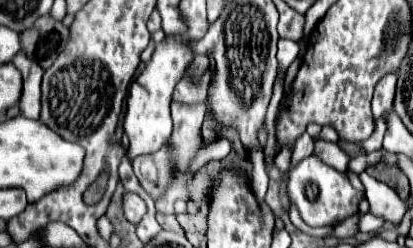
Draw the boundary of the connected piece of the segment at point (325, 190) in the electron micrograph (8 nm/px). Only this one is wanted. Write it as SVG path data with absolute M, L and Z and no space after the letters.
M309 155L289 171L287 197L297 207L301 219L309 227L321 227L321 225L331 225L335 219L345 219L349 215L355 215L359 211L357 203L361 199L361 193L353 189L345 173L339 173L337 169L325 165L317 155Z

